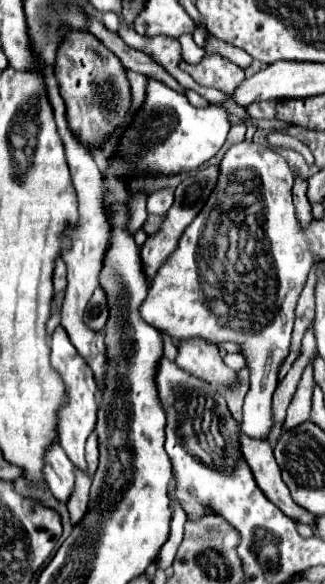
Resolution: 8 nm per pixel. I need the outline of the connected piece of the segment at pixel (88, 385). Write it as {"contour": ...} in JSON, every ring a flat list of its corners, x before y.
{"contour":[[57,326,53,332,51,366,53,366,53,370,59,372,63,384,65,384,65,390,67,390,67,402,59,408,59,428,57,428,59,444,65,450,65,454,69,456,69,460,79,470,85,470,85,458,83,458,85,442,87,442,89,434,93,432,95,420,97,420,97,400,95,400,97,382,95,382,95,376,91,374,91,368,87,366,87,362,83,362,81,354,75,350,75,346,71,346,67,332,61,326]]}

